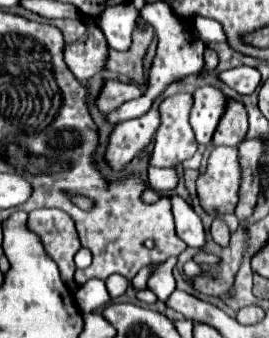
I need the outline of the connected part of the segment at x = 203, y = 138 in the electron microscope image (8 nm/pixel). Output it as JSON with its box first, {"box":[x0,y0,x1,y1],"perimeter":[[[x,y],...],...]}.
{"box":[191,86,227,144],"perimeter":[[[199,86],[193,92],[193,100],[191,128],[195,132],[195,140],[197,144],[209,144],[219,118],[223,118],[223,110],[227,108],[227,96],[215,86]]]}

